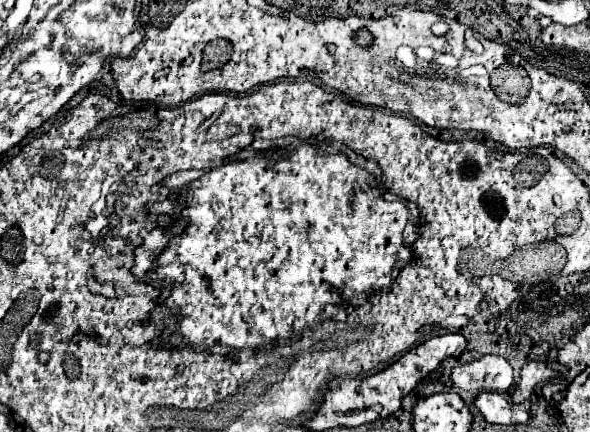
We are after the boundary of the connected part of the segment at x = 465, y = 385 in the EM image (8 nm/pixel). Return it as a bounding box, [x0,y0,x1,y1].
[450,355,512,393]

